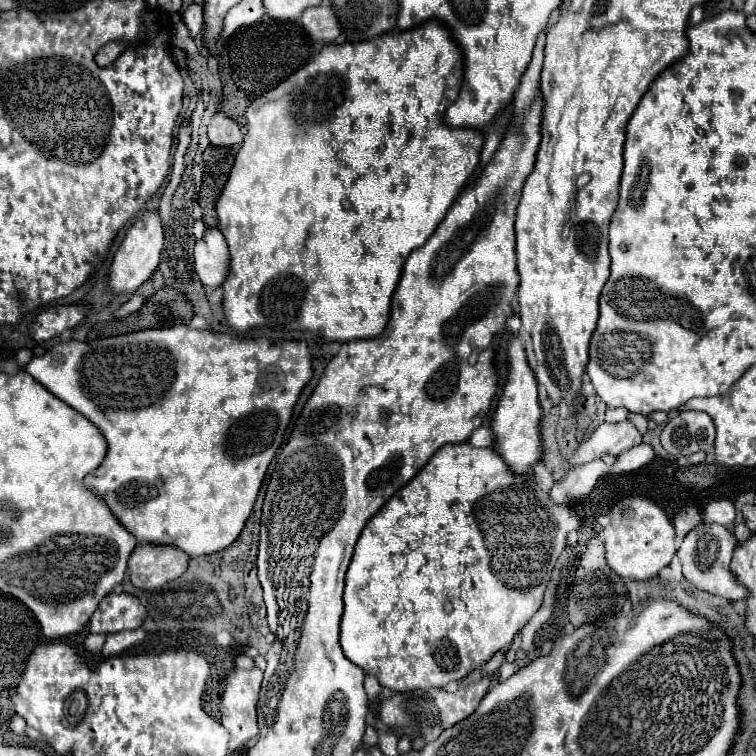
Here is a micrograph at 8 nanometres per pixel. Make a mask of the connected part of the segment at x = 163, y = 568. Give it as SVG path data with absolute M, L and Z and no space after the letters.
M139 542L129 558L129 580L137 588L155 590L187 570L189 556L167 544Z

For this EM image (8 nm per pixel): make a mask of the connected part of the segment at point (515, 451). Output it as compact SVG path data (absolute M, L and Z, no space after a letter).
M511 338L509 342L509 380L503 386L501 400L497 404L497 410L493 414L491 428L497 436L495 450L501 454L505 462L509 462L509 468L515 474L523 476L533 476L531 466L533 462L543 458L543 448L541 448L541 436L539 436L539 418L541 418L541 408L537 400L537 380L533 370L529 368L525 348L517 338Z

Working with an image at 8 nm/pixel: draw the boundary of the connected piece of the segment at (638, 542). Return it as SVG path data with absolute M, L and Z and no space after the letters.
M631 496L627 502L619 502L611 510L611 524L603 528L607 564L621 578L649 580L657 576L675 556L675 528L667 514L649 498Z

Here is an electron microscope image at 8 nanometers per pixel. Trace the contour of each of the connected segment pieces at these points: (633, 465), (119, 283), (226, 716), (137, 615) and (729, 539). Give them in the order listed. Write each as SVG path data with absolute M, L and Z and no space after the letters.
M639 444L639 446L633 446L625 454L617 456L615 464L609 466L609 472L633 472L641 466L645 466L647 462L651 462L655 458L655 452L649 444Z
M159 210L145 212L143 218L139 218L127 230L125 240L121 242L119 250L115 252L111 272L109 272L109 276L111 276L109 278L109 288L115 294L125 294L125 292L137 290L145 280L149 280L153 276L153 272L157 270L157 266L159 266L163 242L165 242L165 232L163 232L163 222L161 222L161 216L159 216Z
M233 670L227 676L227 686L221 698L221 724L231 734L229 750L237 750L259 734L257 728L257 700L261 688L263 672L253 670Z
M109 592L97 606L89 622L90 633L111 634L133 630L143 624L147 610L133 594Z
M703 522L701 526L693 528L683 538L683 542L677 550L677 556L679 556L681 566L683 566L683 576L693 586L697 586L705 592L711 592L711 594L717 594L717 596L723 596L729 600L745 600L749 596L749 590L741 582L737 582L737 578L729 570L735 546L737 546L737 540L725 526Z

